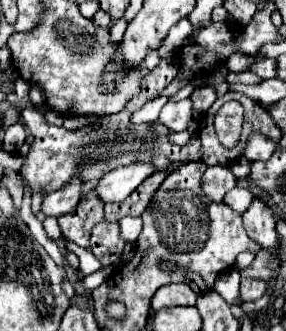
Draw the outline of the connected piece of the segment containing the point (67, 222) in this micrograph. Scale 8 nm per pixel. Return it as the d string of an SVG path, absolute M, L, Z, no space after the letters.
M92 189L80 199L80 203L76 205L74 211L58 217L58 223L62 227L62 235L66 241L74 241L80 247L88 247L90 229L94 227L94 223L98 223L102 219L104 219L104 203Z

